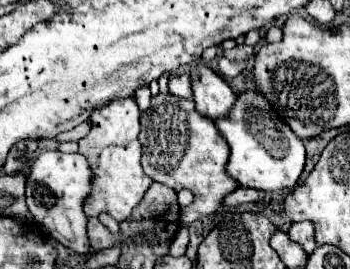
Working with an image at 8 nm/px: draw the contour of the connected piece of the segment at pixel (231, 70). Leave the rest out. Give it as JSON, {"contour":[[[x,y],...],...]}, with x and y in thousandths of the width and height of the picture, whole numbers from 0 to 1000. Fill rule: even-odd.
{"contour":[[[649,212],[626,219],[626,264],[631,264],[637,286],[671,286],[671,279],[683,279],[700,257],[700,242],[706,242],[700,227],[671,234],[671,227],[654,227]]]}

